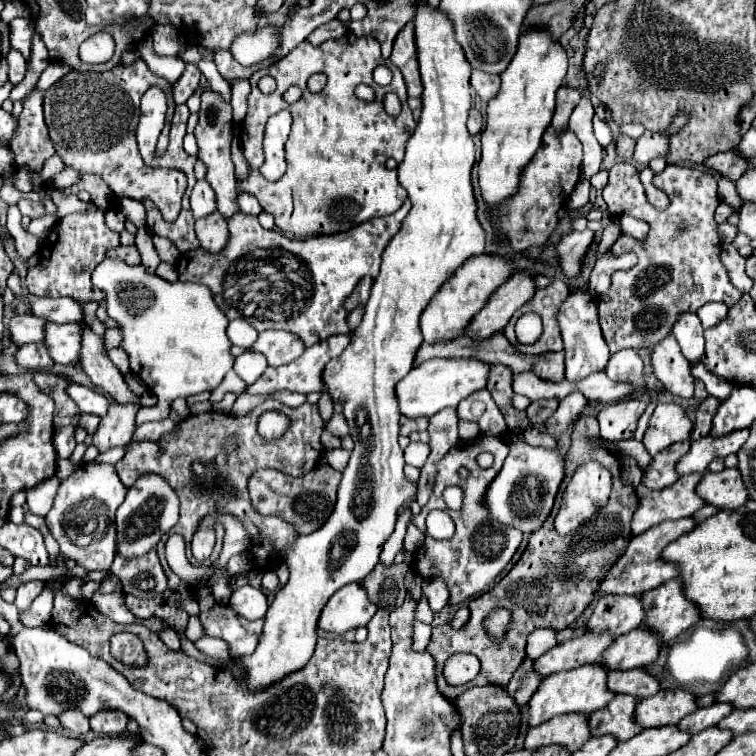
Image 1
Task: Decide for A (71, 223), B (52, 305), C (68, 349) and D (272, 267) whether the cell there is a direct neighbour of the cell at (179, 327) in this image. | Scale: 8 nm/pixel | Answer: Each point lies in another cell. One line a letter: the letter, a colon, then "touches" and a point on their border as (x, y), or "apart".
A: touches (91, 278)
B: apart
C: apart
D: touches (212, 296)

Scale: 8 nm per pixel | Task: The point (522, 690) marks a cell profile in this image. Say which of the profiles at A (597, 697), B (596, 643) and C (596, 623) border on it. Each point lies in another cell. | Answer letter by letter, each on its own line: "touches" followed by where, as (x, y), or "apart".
A: touches (534, 691)
B: touches (535, 672)
C: apart

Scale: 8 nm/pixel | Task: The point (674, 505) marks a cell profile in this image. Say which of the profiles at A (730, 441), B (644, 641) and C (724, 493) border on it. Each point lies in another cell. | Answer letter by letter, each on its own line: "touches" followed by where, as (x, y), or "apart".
A: touches (690, 473)
B: apart
C: touches (697, 493)

